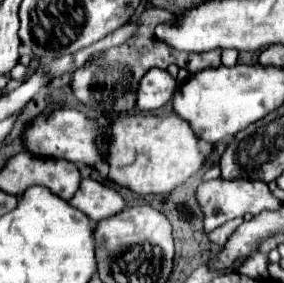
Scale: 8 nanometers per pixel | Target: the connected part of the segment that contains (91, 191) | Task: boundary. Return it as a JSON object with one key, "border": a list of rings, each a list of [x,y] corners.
{"border":[[[82,179],[80,189],[68,203],[74,203],[74,207],[86,211],[86,215],[90,215],[92,221],[112,217],[124,209],[124,201],[118,195],[118,191],[94,179]]]}

